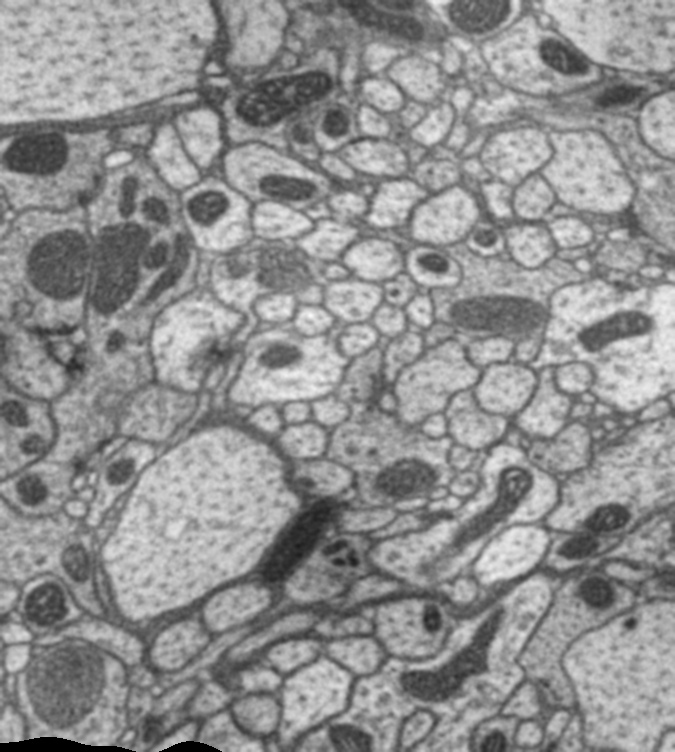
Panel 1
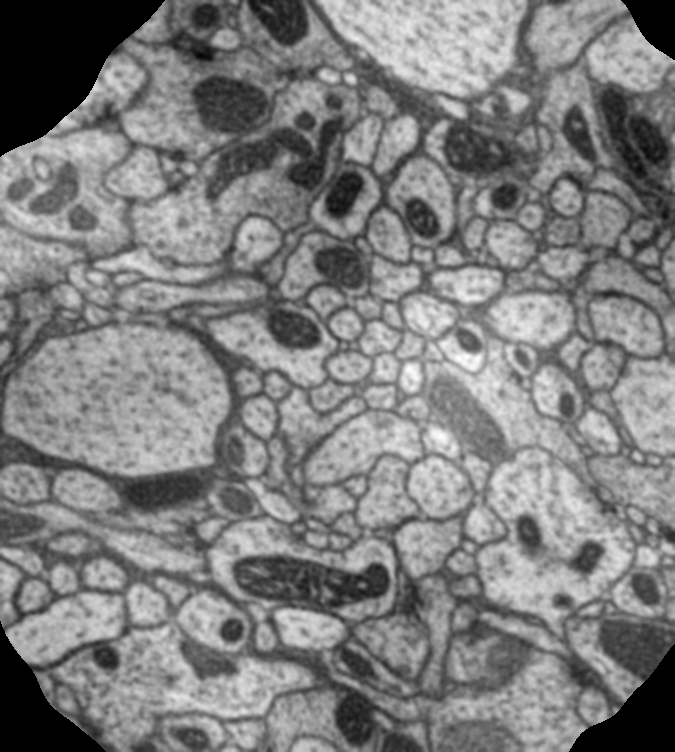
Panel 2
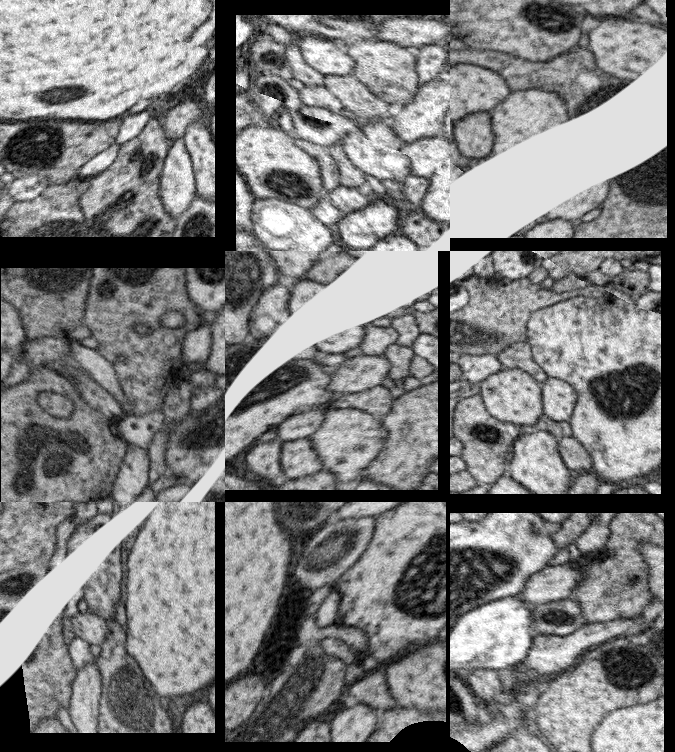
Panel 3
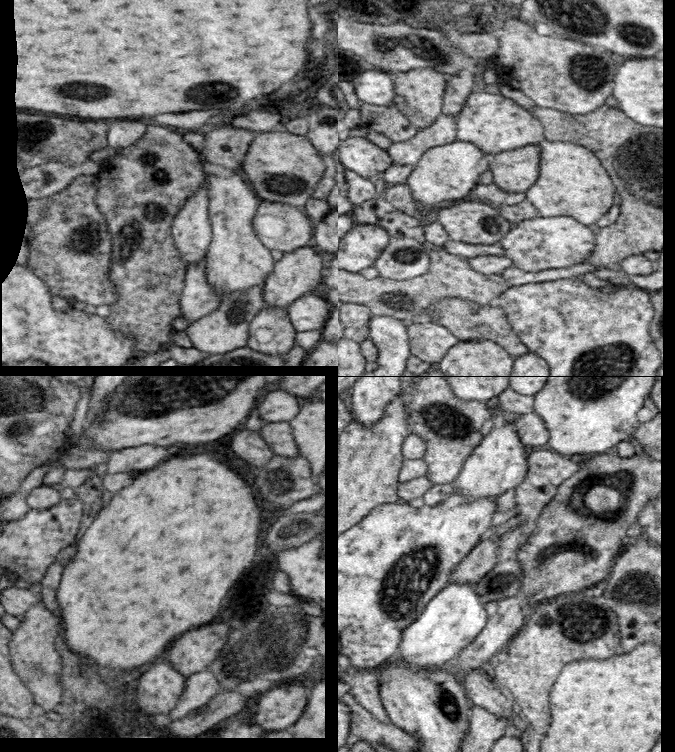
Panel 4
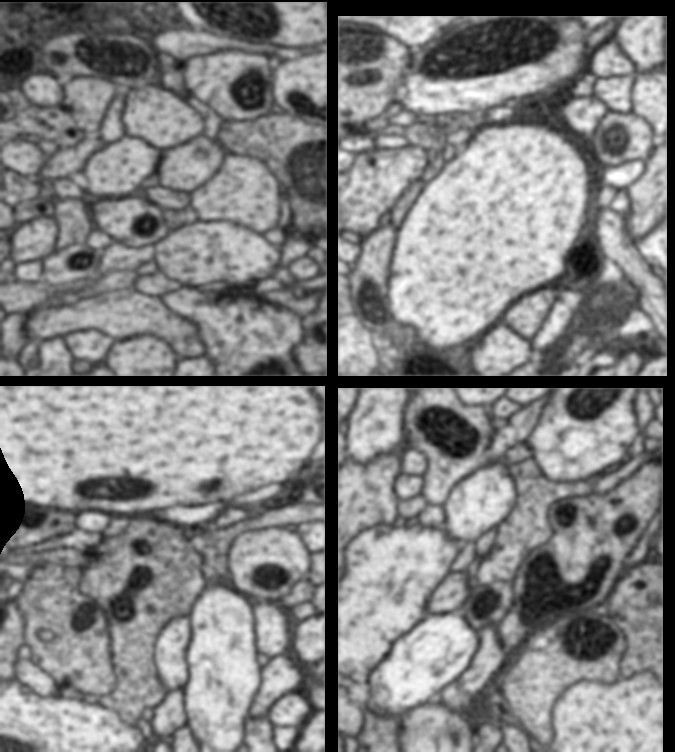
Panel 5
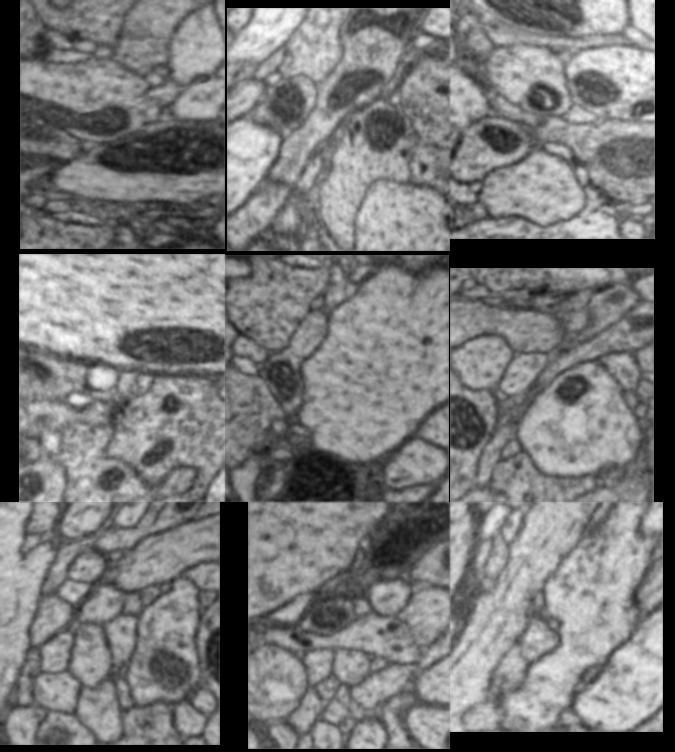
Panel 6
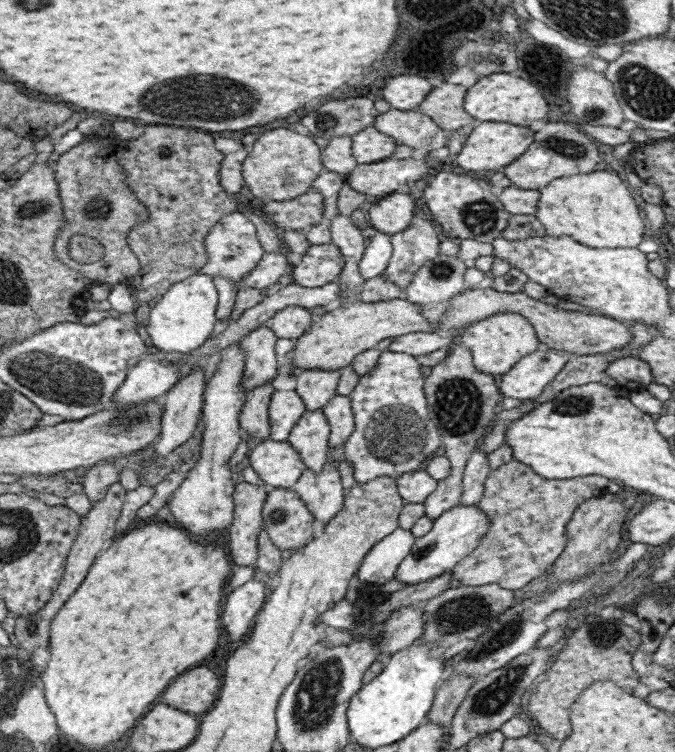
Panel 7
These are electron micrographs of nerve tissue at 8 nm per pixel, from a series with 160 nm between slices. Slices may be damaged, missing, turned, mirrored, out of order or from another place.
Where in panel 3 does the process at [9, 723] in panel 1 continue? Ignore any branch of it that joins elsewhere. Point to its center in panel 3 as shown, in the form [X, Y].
[84, 707]

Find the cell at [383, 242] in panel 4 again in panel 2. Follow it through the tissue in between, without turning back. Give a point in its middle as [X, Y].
[429, 316]

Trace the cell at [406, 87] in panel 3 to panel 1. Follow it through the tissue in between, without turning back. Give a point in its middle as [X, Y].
[419, 78]

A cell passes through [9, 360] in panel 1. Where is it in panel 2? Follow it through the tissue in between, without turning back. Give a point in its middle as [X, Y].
[135, 179]

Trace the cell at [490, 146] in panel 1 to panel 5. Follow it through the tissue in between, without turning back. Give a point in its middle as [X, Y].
[164, 120]

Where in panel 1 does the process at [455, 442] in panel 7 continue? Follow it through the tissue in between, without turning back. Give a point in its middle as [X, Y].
[472, 428]

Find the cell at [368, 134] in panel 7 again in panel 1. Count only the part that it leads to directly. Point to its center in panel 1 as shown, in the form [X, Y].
[380, 159]

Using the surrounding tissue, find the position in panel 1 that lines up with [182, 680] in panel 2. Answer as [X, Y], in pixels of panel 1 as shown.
[431, 712]

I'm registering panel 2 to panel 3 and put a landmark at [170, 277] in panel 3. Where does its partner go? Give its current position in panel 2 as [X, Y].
[299, 185]

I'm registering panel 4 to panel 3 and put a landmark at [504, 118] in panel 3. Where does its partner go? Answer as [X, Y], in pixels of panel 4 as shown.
[541, 161]

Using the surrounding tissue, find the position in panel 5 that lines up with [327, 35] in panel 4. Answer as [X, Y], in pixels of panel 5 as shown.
[313, 431]

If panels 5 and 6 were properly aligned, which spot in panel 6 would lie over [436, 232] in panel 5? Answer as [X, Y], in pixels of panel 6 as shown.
[350, 347]

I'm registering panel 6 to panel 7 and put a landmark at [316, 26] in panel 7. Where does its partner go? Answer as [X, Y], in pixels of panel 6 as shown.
[323, 515]

